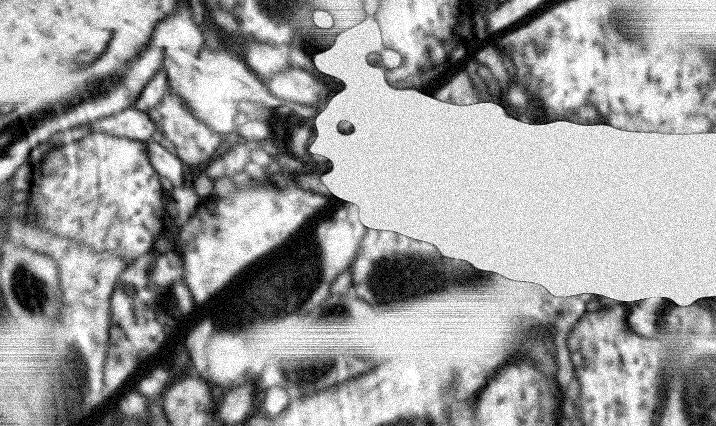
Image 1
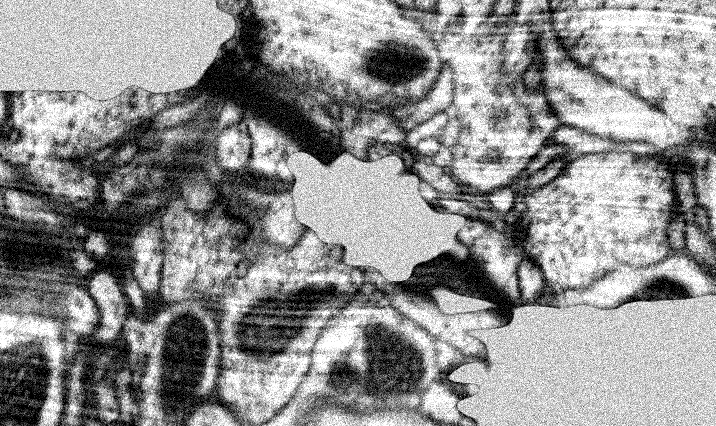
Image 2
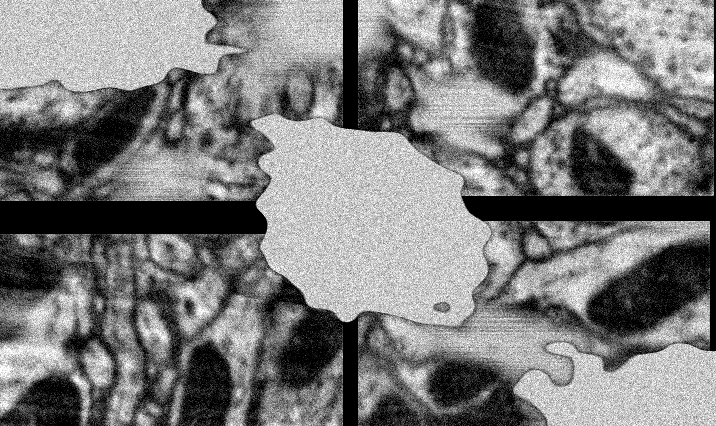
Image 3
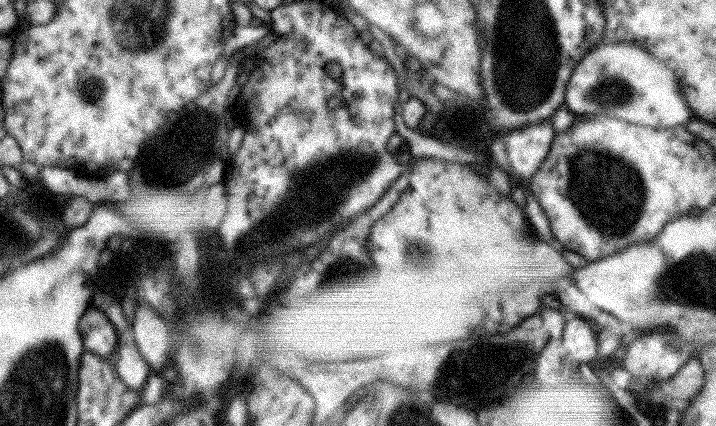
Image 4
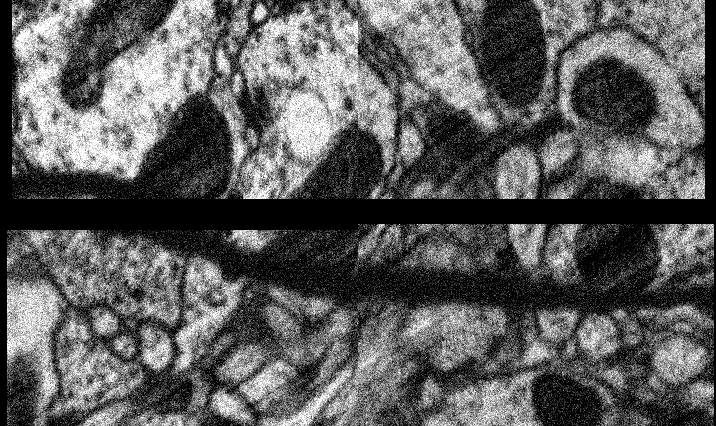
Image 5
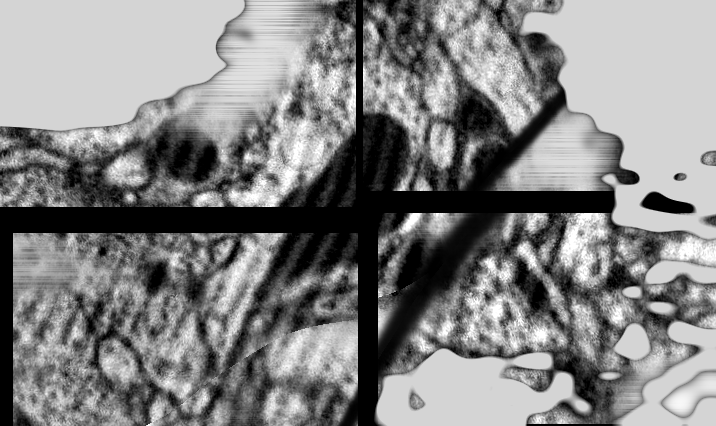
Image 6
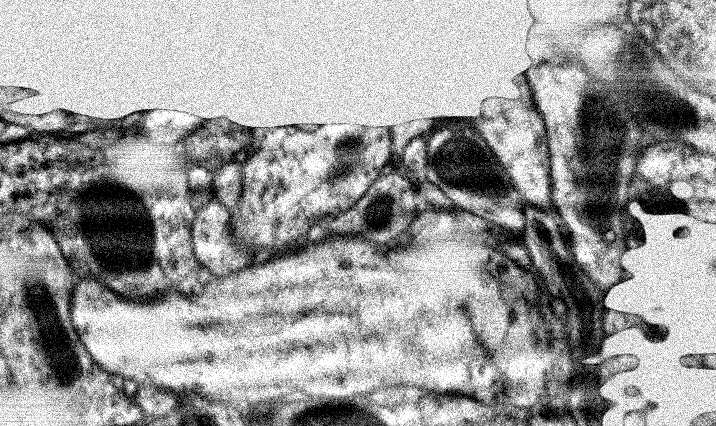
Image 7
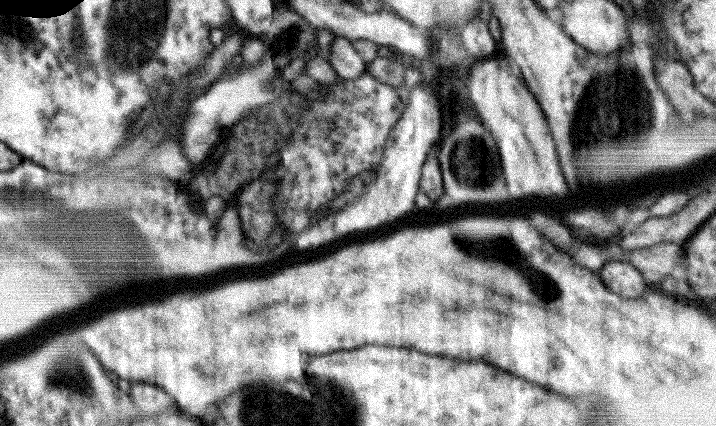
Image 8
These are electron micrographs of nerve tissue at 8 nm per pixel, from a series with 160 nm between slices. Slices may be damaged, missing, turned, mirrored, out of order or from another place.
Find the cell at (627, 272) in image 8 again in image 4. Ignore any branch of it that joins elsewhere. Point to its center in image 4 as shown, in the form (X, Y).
(579, 346)

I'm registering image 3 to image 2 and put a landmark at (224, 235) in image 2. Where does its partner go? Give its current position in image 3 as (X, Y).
(179, 262)

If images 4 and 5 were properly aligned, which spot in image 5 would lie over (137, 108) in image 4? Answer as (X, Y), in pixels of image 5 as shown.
(134, 115)

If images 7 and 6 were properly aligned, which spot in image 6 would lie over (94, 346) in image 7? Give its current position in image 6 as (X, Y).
(103, 388)

